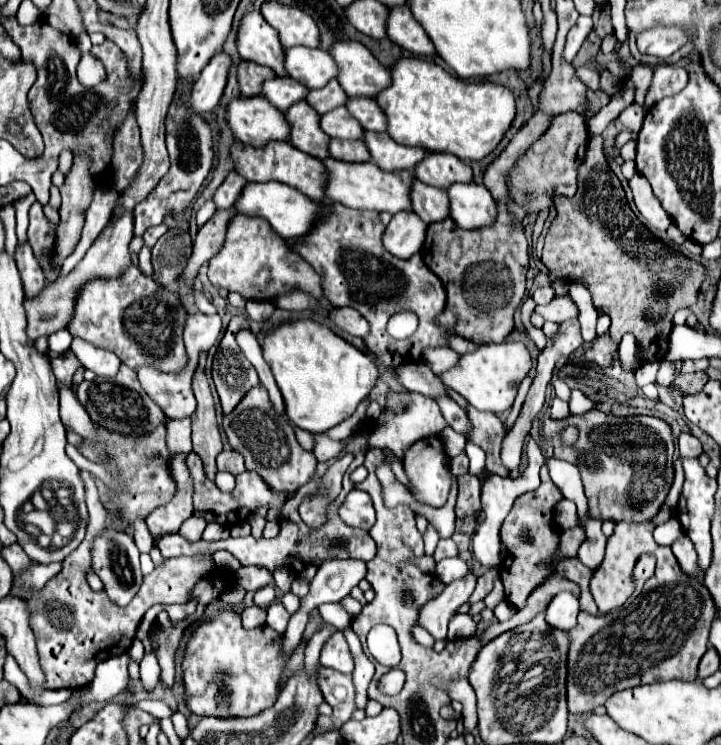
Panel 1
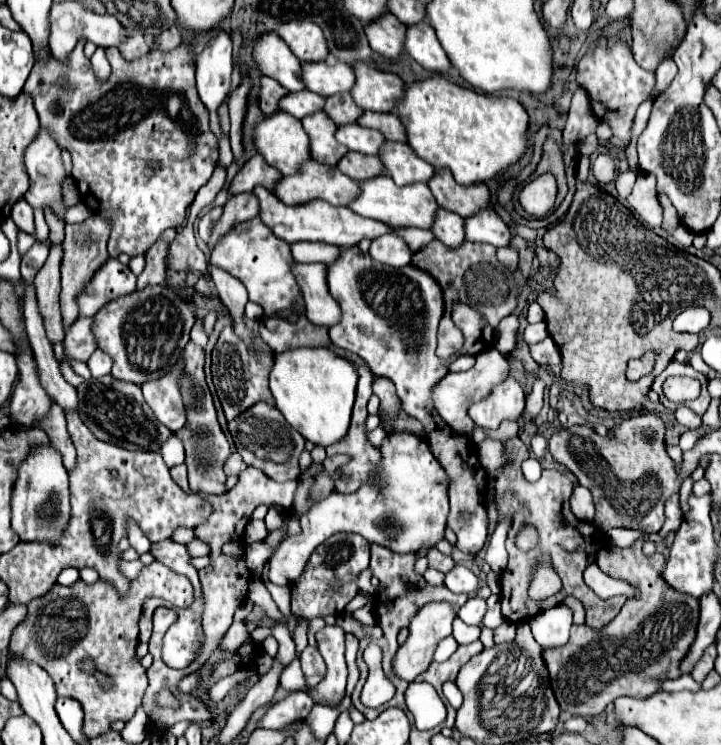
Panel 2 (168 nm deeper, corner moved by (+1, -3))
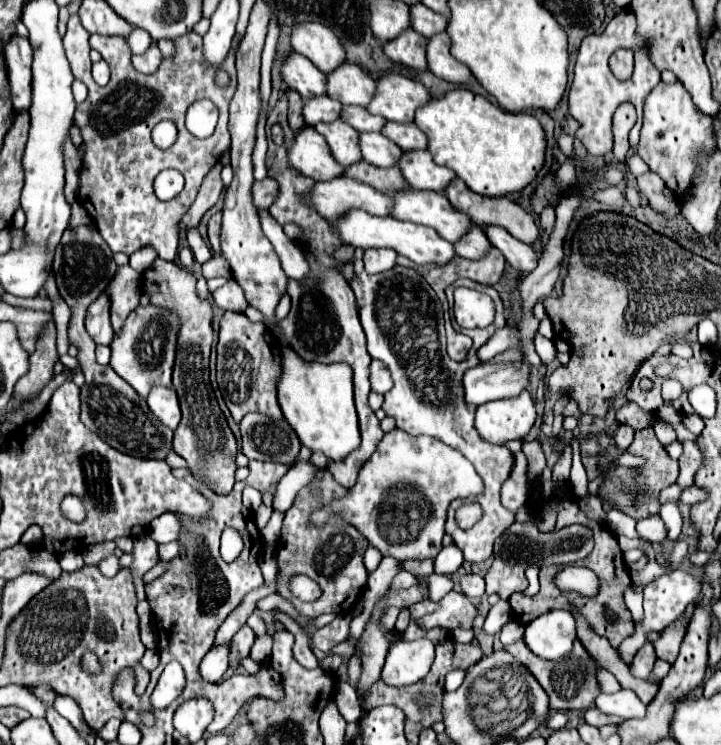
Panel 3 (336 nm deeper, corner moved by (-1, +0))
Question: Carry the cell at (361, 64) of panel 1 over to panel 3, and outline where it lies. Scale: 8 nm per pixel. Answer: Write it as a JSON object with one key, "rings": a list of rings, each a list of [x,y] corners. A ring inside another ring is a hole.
{"rings":[[[384,74],[376,80],[376,94],[366,110],[392,122],[412,122],[416,108],[424,106],[428,98],[430,94],[420,82],[402,74]]]}

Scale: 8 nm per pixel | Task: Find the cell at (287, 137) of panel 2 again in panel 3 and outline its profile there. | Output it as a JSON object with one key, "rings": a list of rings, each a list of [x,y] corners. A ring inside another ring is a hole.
{"rings":[[[302,126],[300,130],[296,130],[292,148],[288,150],[288,162],[294,170],[312,180],[334,178],[336,174],[344,172],[342,166],[336,166],[336,162],[332,162],[328,144],[312,126]]]}

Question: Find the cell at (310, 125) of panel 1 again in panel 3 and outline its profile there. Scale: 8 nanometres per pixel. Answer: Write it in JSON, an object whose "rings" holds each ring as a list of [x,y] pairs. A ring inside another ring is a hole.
{"rings":[[[340,118],[334,122],[320,122],[314,126],[328,142],[328,148],[332,152],[332,158],[342,166],[350,166],[352,162],[358,162],[362,158],[358,148],[358,132],[342,122]]]}

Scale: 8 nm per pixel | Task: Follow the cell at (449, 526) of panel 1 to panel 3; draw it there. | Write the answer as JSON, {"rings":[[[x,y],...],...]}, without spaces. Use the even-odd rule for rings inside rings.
{"rings":[[[456,544],[444,546],[440,550],[440,554],[436,556],[436,572],[450,576],[450,574],[454,574],[462,566],[462,562],[464,562],[464,558],[462,558],[460,550],[456,548]]]}

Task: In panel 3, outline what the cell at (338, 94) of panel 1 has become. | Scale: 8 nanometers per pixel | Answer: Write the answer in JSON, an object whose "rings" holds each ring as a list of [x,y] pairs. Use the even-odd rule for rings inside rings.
{"rings":[[[344,106],[340,118],[344,122],[348,122],[354,130],[358,132],[380,132],[380,128],[384,126],[384,118],[370,114],[366,108],[362,106]]]}

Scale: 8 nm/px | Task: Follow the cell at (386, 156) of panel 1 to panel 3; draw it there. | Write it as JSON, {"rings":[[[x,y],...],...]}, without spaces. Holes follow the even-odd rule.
{"rings":[[[408,150],[402,152],[398,160],[400,172],[408,186],[416,190],[444,190],[448,182],[456,176],[446,166],[434,164],[428,150]]]}

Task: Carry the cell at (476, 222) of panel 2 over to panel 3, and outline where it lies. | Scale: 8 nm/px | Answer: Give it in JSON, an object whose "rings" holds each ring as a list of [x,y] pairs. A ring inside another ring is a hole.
{"rings":[[[486,226],[486,236],[492,242],[492,246],[496,246],[504,256],[506,262],[522,272],[532,272],[538,264],[538,256],[532,250],[530,244],[520,242],[518,238],[514,238],[508,230],[500,228],[500,226]]]}

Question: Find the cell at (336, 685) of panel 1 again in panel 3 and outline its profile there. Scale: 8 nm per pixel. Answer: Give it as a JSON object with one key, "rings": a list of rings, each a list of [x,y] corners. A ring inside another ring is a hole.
{"rings":[[[294,632],[294,636],[296,636],[296,642],[294,642],[294,658],[296,658],[304,668],[308,668],[308,670],[318,668],[320,662],[318,662],[318,658],[316,658],[316,656],[312,654],[312,650],[310,650],[310,640],[308,640],[308,636],[304,636],[302,632]]]}

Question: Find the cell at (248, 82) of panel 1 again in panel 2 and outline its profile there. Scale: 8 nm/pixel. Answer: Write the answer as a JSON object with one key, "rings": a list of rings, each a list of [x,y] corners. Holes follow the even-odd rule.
{"rings":[[[262,77],[260,109],[264,111],[264,115],[278,113],[278,101],[280,101],[282,97],[286,97],[286,93],[290,93],[290,91],[284,89],[278,81],[274,81],[274,79],[270,79],[270,77]]]}

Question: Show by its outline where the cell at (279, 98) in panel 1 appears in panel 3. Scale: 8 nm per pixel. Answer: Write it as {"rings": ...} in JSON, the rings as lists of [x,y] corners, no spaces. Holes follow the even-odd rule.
{"rings":[[[322,94],[322,96],[316,96],[316,98],[308,98],[304,102],[304,108],[302,108],[302,116],[306,120],[306,124],[314,126],[316,122],[332,122],[340,116],[340,110],[342,110],[342,104],[332,100],[330,96]]]}

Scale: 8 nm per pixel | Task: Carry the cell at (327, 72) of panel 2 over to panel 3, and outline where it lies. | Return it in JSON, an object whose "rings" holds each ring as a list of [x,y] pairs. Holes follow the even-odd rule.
{"rings":[[[344,62],[332,74],[326,74],[326,94],[342,104],[366,106],[376,92],[374,80],[360,68]]]}

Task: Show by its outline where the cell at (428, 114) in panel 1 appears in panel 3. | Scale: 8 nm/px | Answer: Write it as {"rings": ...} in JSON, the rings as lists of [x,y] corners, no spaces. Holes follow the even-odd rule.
{"rings":[[[466,88],[428,100],[416,110],[414,124],[428,136],[428,152],[434,162],[454,170],[472,192],[482,196],[504,196],[526,188],[544,162],[546,138],[532,114],[506,112]]]}

